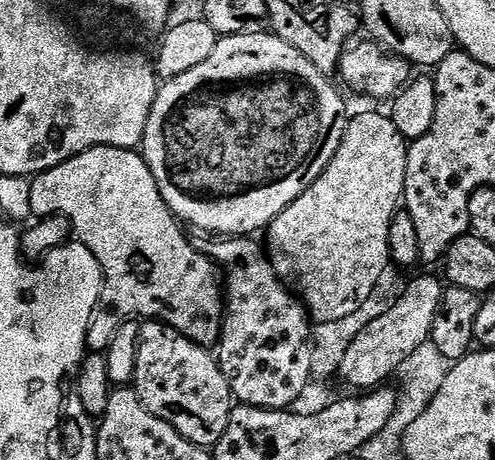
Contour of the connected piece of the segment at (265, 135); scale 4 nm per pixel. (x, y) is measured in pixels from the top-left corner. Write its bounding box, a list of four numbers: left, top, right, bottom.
[140,31,348,237]

